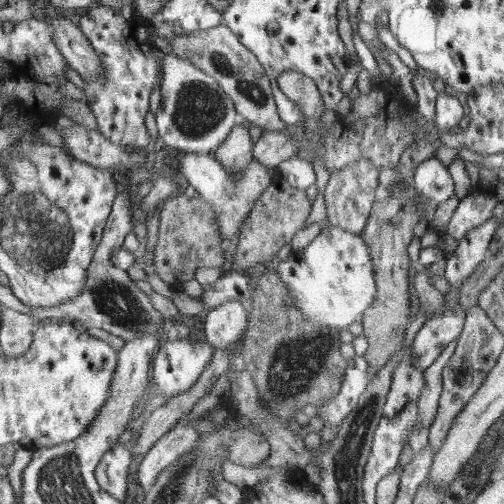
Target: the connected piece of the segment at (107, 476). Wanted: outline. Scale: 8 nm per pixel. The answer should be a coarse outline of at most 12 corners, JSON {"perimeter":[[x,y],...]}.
{"perimeter":[[130,444],[113,445],[97,465],[100,485],[123,502]]}

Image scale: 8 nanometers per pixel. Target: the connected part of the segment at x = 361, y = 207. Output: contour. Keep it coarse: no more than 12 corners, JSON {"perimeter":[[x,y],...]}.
{"perimeter":[[357,160],[330,175],[327,226],[362,234],[378,170]]}

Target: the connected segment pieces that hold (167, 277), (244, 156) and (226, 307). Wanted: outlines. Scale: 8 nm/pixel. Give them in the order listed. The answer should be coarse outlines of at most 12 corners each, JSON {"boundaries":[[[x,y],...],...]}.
{"boundaries":[[[202,198],[161,212],[154,268],[169,285],[228,265]],[[237,123],[213,154],[236,178],[254,159],[249,126]],[[237,299],[209,309],[205,339],[216,349],[237,348],[247,330]]]}

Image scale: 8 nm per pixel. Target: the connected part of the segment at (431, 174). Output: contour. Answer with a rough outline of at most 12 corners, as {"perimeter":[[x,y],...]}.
{"perimeter":[[434,156],[415,168],[412,186],[435,204],[453,194],[448,168]]}

